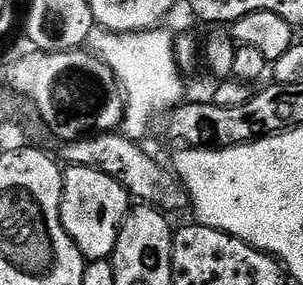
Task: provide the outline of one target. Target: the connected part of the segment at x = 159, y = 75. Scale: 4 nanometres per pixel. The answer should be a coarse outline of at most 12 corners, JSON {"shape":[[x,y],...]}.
{"shape":[[97,25],[87,50],[124,96],[122,134],[143,140],[148,110],[179,107],[173,32]]}

